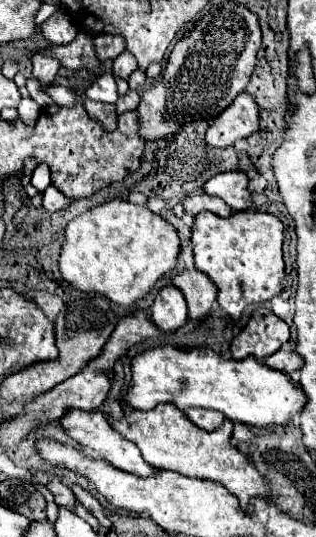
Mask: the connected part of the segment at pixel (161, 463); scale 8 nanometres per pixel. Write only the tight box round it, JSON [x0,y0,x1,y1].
[109,405,271,513]

